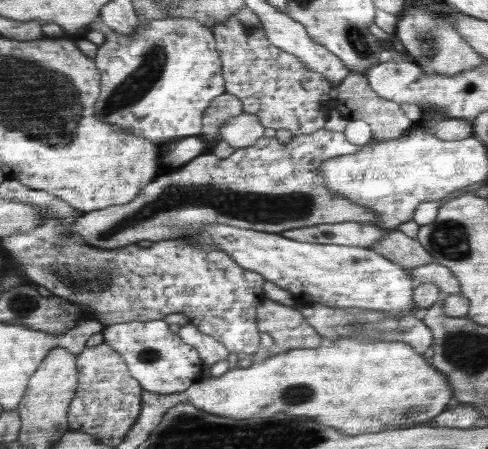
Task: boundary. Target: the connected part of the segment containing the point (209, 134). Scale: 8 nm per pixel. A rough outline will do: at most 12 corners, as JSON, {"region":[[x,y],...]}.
{"region":[[224,92],[210,102],[200,133],[207,152],[220,141],[218,130],[242,113],[242,103]]}

